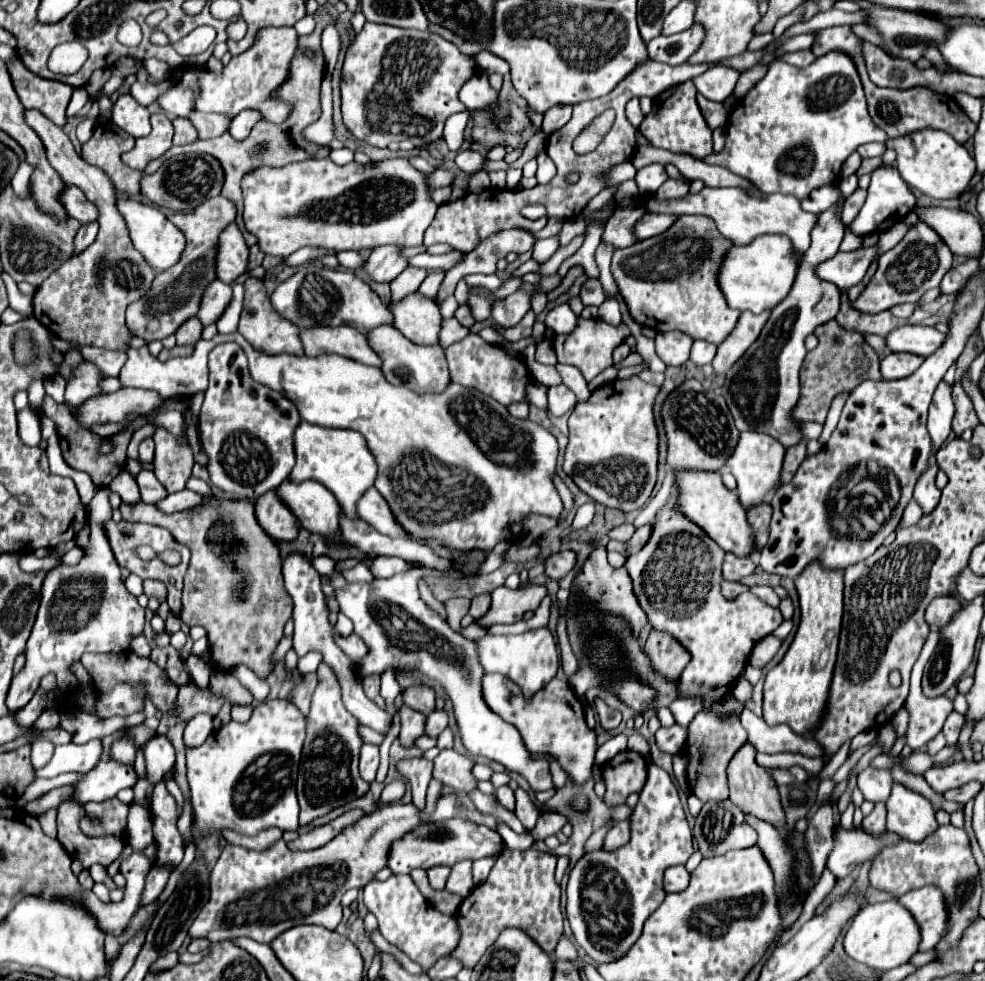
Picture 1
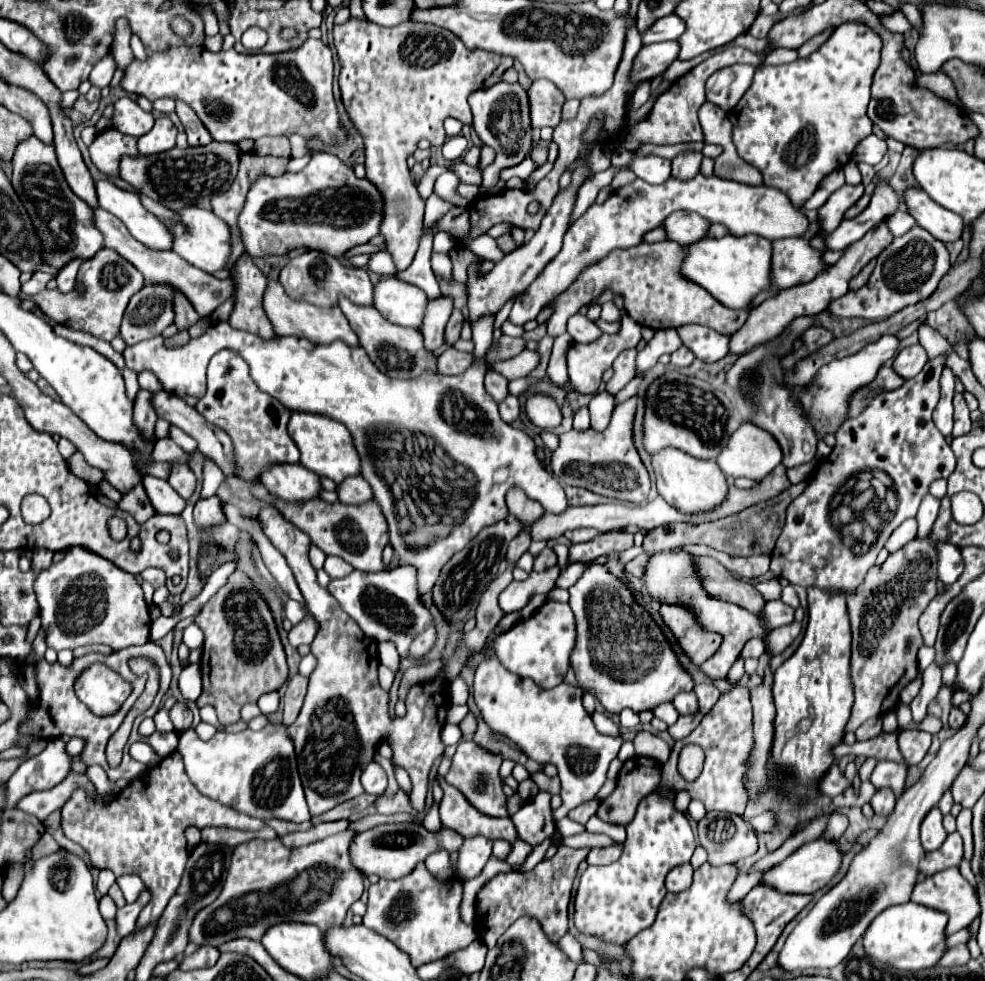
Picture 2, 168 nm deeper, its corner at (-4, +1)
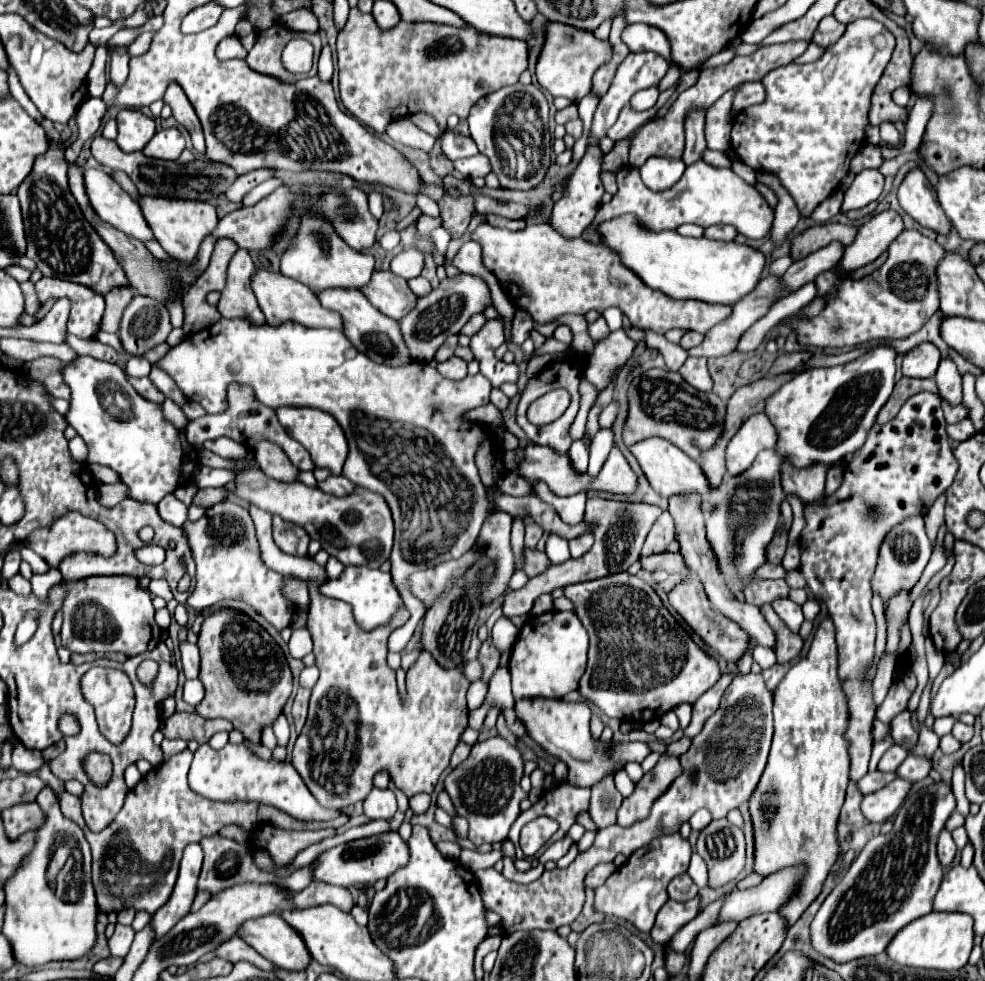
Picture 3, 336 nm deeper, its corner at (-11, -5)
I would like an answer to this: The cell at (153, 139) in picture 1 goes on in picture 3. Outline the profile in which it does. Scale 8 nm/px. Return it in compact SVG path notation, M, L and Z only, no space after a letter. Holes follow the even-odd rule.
M176 127L160 129L144 147L144 155L154 159L178 159L184 151L184 137Z

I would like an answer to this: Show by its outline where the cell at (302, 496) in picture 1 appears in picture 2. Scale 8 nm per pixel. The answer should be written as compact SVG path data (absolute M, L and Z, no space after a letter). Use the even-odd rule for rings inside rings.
M301 463L269 465L259 479L273 495L285 501L307 501L311 497L319 497L321 491L319 477Z

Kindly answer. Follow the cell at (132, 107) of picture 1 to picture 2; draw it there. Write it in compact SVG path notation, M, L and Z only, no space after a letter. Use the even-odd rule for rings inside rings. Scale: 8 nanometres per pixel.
M121 97L113 103L113 127L119 133L131 135L131 137L141 137L147 131L151 131L155 119L151 113L143 111L133 99Z

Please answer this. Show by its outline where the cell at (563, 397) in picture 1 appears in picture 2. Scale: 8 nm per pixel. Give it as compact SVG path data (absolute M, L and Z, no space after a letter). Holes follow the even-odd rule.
M529 393L523 409L525 409L527 419L539 429L555 429L563 421L563 415L559 411L557 401L545 393L535 395L535 401L531 401L531 393Z

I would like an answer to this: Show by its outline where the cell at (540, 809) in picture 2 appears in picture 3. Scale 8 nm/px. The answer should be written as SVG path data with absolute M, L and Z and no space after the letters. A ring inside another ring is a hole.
M560 783L556 789L552 791L546 791L540 801L536 805L532 805L528 811L522 811L520 817L514 821L512 829L510 829L510 835L508 839L514 841L516 845L516 859L528 859L522 853L522 849L518 847L518 837L520 837L520 829L540 817L540 815L546 815L554 821L558 821L558 831L546 841L546 845L536 853L530 859L533 861L544 852L544 849L548 849L552 843L556 843L558 839L562 839L566 835L566 831L570 829L570 825L576 821L576 815L580 811L588 811L588 799L590 799L590 789L580 789L580 787L572 787L570 783Z

